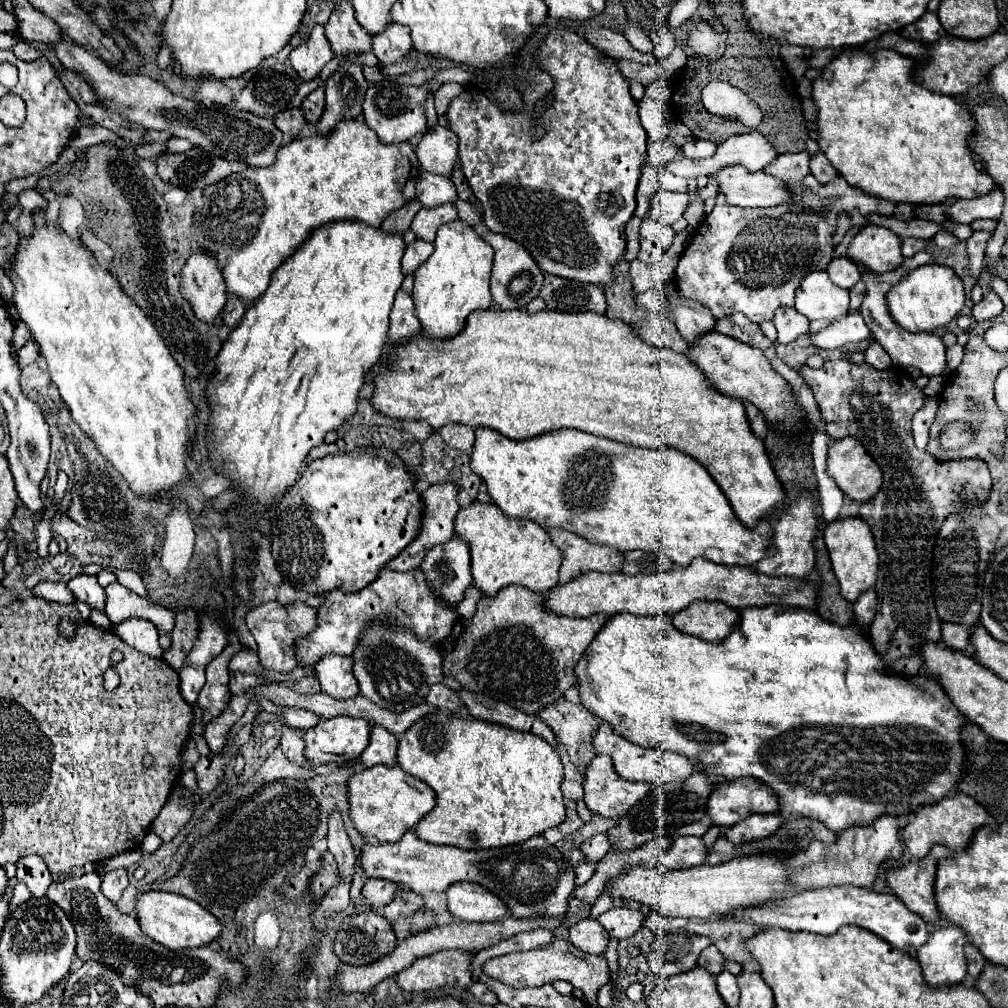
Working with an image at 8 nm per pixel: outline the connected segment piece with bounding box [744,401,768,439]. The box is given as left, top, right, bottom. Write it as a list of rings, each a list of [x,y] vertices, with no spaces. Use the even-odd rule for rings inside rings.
[[[744,401],[744,409],[746,409],[746,417],[748,417],[752,433],[758,439],[764,439],[768,433],[768,425],[766,425],[764,415],[760,415],[760,411],[756,411],[756,407],[752,407],[752,403],[748,403],[748,401]]]

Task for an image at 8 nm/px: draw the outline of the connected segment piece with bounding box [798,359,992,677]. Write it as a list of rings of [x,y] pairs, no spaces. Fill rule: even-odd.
[[[826,361],[822,369],[810,369],[808,365],[800,367],[798,371],[804,379],[804,383],[812,389],[816,405],[822,413],[826,433],[832,439],[842,437],[856,437],[866,451],[876,459],[884,473],[884,487],[876,493],[874,499],[864,503],[860,507],[860,517],[870,525],[872,535],[876,539],[876,547],[880,553],[880,571],[876,581],[876,593],[878,593],[878,613],[870,627],[870,637],[876,645],[876,649],[882,653],[886,665],[890,665],[892,671],[914,677],[918,669],[922,667],[922,647],[926,643],[940,643],[940,619],[934,609],[932,599],[932,587],[930,587],[930,565],[932,565],[932,551],[936,543],[936,535],[944,523],[944,519],[954,511],[948,509],[948,503],[984,503],[990,495],[990,471],[982,459],[960,459],[950,463],[936,463],[926,451],[918,451],[912,439],[912,417],[918,409],[924,407],[924,391],[916,387],[916,383],[898,369],[886,369],[878,371],[868,363],[854,365],[850,361]],[[858,393],[860,405],[854,409],[850,405],[850,397]]]

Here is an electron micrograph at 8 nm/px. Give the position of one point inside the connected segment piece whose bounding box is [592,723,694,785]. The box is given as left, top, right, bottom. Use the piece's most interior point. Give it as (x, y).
(654, 766)

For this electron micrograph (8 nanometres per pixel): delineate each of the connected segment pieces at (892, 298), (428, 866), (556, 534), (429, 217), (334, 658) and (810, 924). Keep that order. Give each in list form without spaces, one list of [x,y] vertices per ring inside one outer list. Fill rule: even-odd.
[[[920,265],[914,269],[908,279],[896,283],[892,293],[888,293],[888,307],[898,325],[910,333],[934,331],[948,325],[954,317],[960,315],[964,307],[964,287],[956,273],[942,265]]]
[[[406,831],[396,843],[366,843],[362,847],[360,867],[366,877],[392,881],[418,895],[442,893],[458,881],[480,883],[498,895],[510,907],[510,915],[518,919],[560,917],[568,911],[568,899],[574,891],[572,865],[556,847],[546,843],[544,835],[502,849],[466,851],[450,845],[430,845],[418,839],[414,831]]]
[[[546,529],[552,543],[562,553],[562,565],[560,565],[560,579],[558,583],[568,583],[570,579],[576,579],[582,573],[588,571],[600,571],[600,573],[620,573],[624,555],[608,545],[594,545],[588,543],[584,537],[564,531],[564,529]]]
[[[446,203],[446,205],[438,205],[434,209],[426,209],[422,207],[414,221],[412,221],[412,231],[416,235],[416,239],[422,239],[422,241],[434,241],[436,239],[436,231],[440,225],[444,223],[450,223],[454,221],[458,215],[456,215],[456,207]]]
[[[326,655],[314,667],[320,689],[336,699],[350,699],[358,691],[358,683],[352,675],[352,659],[344,655]]]
[[[840,885],[840,887],[826,887],[826,889],[812,889],[812,891],[798,891],[792,897],[766,901],[762,905],[752,905],[746,909],[738,909],[732,915],[734,919],[750,919],[758,927],[780,927],[788,931],[808,931],[808,933],[822,933],[832,935],[842,925],[856,925],[862,927],[886,943],[898,949],[908,949],[914,953],[922,943],[926,943],[928,931],[926,921],[920,919],[916,913],[908,911],[906,905],[886,893],[876,893],[872,889],[856,887],[856,885]]]

